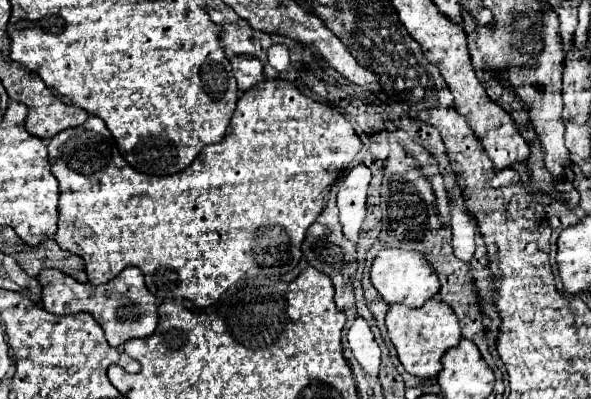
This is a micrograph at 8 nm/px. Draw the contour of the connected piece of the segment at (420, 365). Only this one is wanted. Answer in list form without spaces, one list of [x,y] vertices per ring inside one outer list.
[[[428,300],[420,308],[390,306],[386,314],[386,328],[404,370],[418,378],[436,376],[442,370],[442,364],[440,364],[442,354],[448,348],[454,348],[462,338],[458,318],[454,316],[452,308],[442,300]]]

